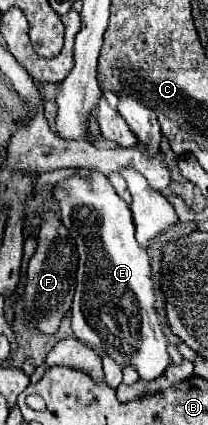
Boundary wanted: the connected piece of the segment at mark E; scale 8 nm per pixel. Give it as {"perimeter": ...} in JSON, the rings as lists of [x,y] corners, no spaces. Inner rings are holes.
{"perimeter":[[[93,172],[91,180],[71,176],[55,186],[53,192],[61,206],[63,226],[69,228],[79,252],[77,288],[71,306],[75,338],[111,356],[121,368],[133,366],[139,380],[157,380],[171,364],[167,352],[169,340],[163,334],[161,316],[157,314],[149,256],[135,240],[135,226],[127,202],[117,196],[107,176],[99,172]]]}

